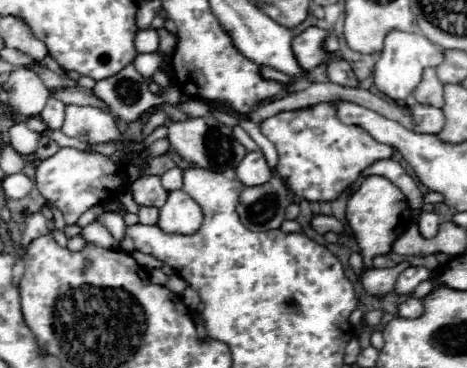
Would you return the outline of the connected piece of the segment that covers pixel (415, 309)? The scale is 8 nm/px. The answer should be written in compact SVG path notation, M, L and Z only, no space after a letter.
M415 296L407 298L401 306L399 306L399 316L403 318L419 318L423 314L423 302Z

